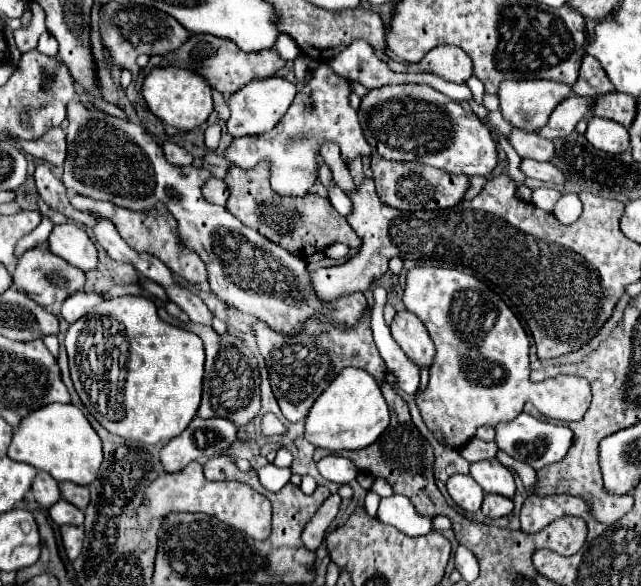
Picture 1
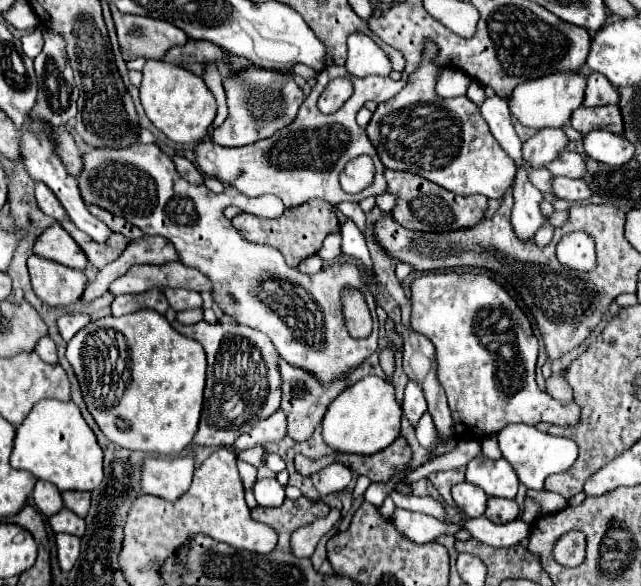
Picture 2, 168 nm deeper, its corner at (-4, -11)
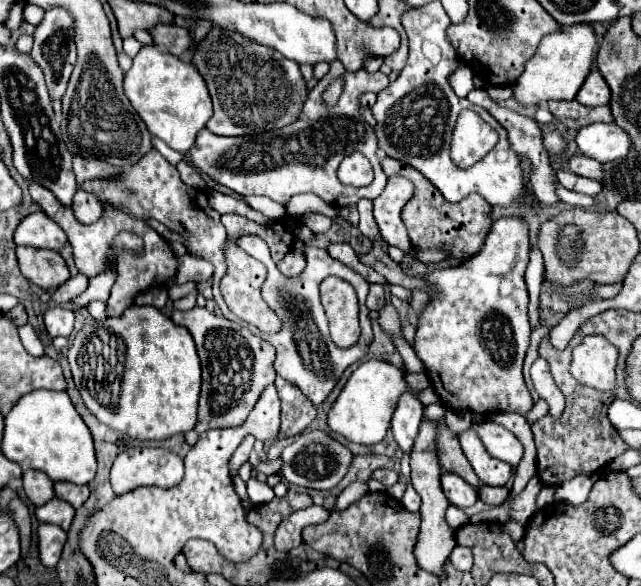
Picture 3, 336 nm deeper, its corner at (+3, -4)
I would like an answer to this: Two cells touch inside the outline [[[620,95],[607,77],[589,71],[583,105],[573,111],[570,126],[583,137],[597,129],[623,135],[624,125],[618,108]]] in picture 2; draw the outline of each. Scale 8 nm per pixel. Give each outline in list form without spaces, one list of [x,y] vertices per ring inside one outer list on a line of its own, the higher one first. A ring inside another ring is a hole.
[[[588,72],[583,105],[587,107],[618,105],[619,99],[618,90],[611,85],[607,77],[599,72]]]
[[[582,105],[571,114],[570,126],[583,137],[597,129],[607,129],[618,135],[624,134],[623,117],[618,105],[597,107]]]

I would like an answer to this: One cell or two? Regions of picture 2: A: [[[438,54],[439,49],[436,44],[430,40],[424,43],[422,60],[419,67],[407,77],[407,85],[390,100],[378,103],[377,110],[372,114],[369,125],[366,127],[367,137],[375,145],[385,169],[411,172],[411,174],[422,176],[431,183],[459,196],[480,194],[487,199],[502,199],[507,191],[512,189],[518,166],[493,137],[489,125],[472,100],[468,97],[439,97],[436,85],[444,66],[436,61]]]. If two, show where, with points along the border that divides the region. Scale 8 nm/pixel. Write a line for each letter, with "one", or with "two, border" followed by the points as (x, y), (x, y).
A: one

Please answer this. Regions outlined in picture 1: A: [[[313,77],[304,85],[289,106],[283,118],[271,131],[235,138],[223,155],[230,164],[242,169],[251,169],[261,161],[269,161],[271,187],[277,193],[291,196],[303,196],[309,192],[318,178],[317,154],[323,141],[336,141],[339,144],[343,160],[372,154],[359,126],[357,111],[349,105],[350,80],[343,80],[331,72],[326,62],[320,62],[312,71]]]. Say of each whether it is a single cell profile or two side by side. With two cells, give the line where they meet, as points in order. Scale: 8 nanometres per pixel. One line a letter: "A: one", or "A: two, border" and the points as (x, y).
A: one

